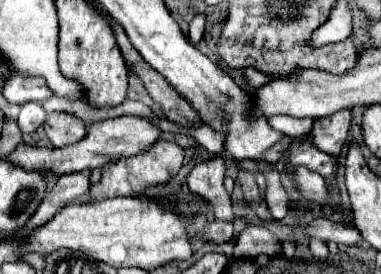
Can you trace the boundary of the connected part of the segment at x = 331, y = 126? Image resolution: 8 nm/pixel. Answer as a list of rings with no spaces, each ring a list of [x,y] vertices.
[[[349,110],[337,112],[329,118],[319,118],[311,130],[313,136],[313,144],[319,146],[319,150],[339,156],[343,144],[347,142],[347,134],[349,134],[349,122],[351,122],[351,114]]]

